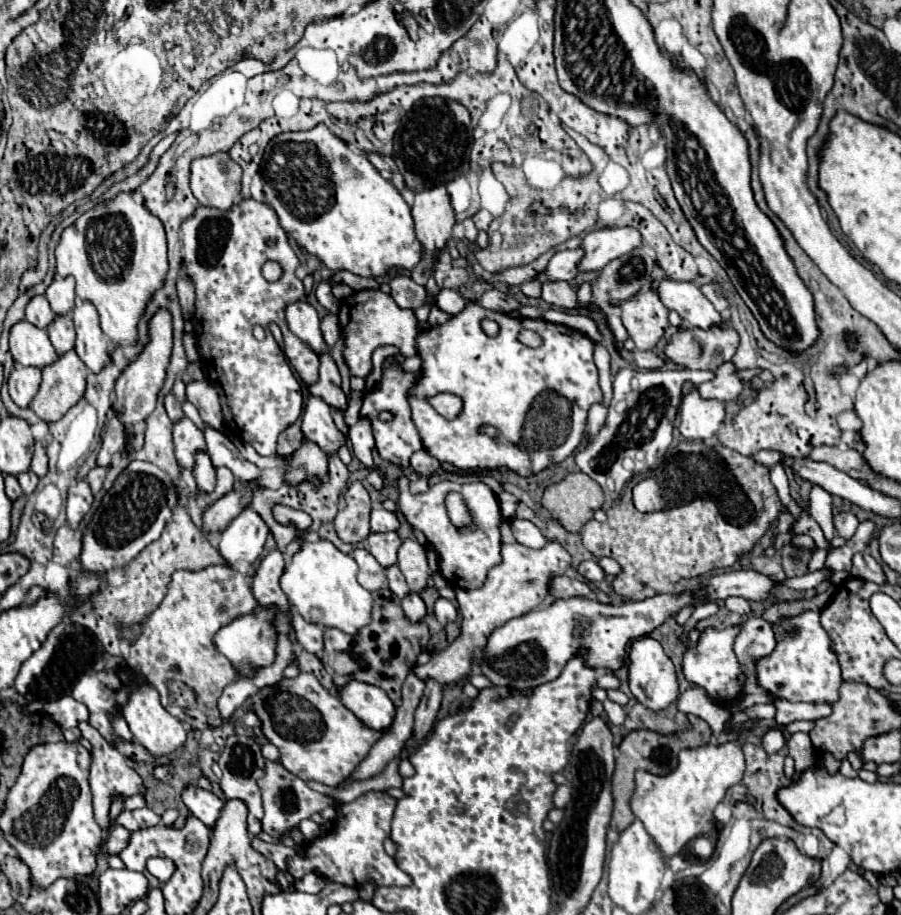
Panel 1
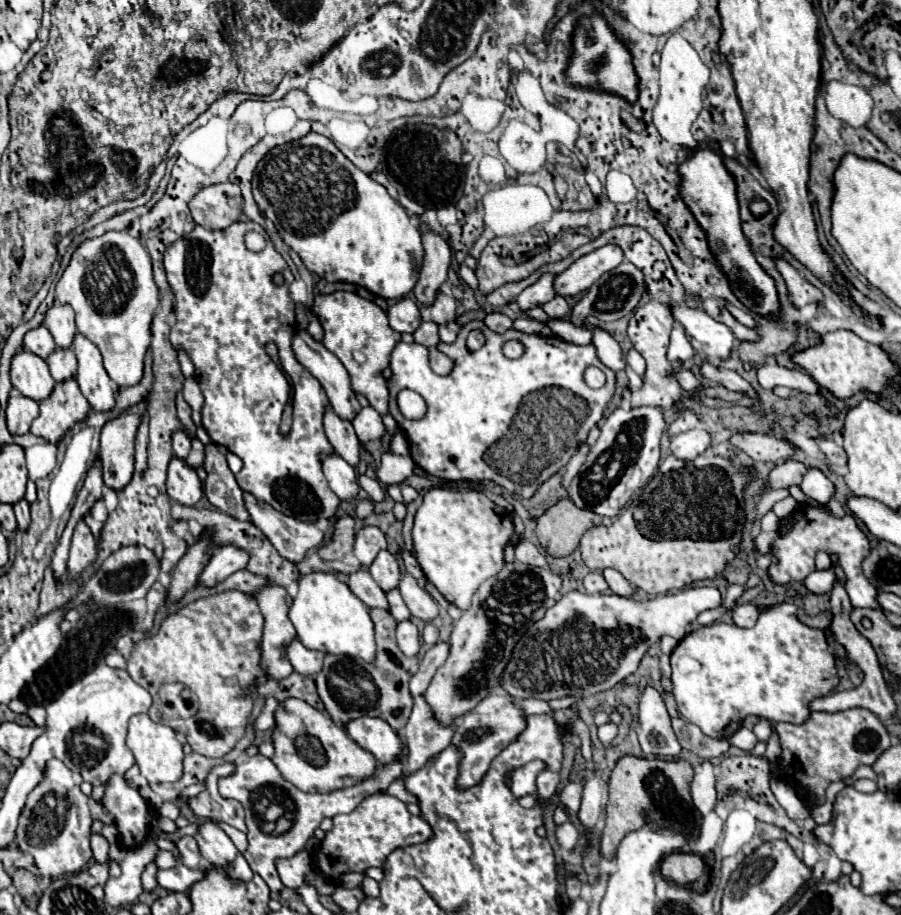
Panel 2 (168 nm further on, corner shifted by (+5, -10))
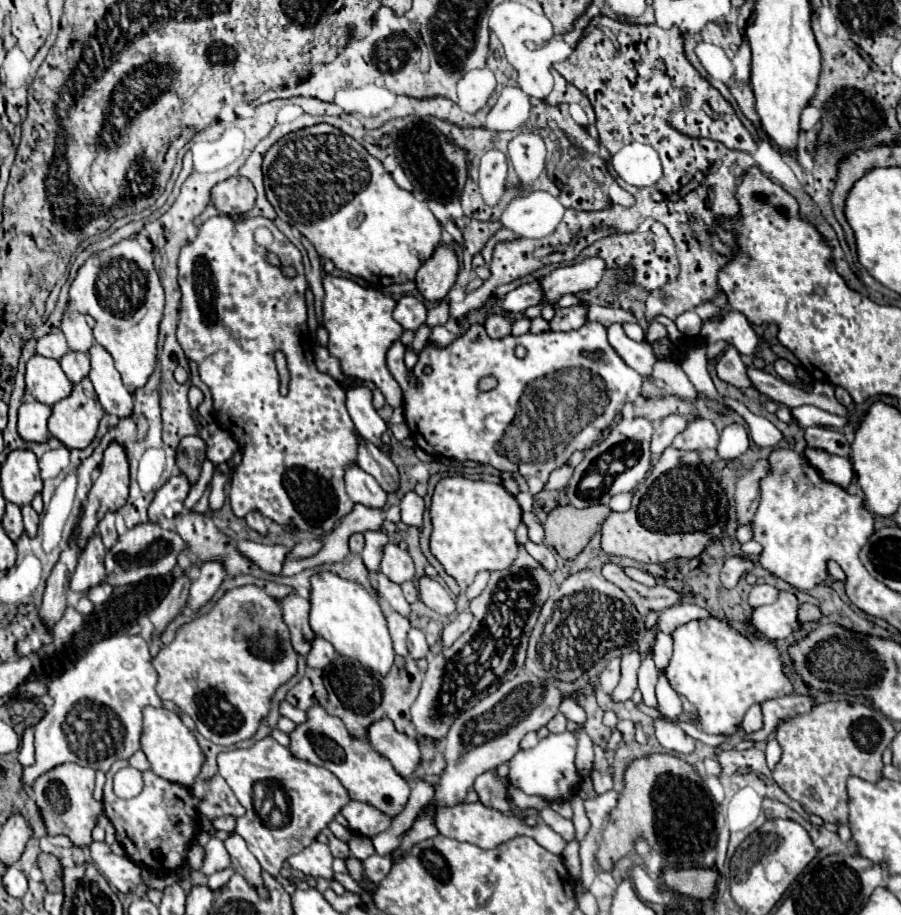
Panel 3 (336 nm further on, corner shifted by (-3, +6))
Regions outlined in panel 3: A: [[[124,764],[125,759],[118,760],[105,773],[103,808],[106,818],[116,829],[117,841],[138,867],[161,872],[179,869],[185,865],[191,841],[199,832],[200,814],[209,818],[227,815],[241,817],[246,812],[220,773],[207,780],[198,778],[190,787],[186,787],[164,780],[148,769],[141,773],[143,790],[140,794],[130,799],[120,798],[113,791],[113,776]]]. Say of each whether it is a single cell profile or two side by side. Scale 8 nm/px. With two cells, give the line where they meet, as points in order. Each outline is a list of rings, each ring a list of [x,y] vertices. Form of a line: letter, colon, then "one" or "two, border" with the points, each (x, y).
A: two, border (189, 787), (191, 794), (198, 803), (197, 809), (200, 813)

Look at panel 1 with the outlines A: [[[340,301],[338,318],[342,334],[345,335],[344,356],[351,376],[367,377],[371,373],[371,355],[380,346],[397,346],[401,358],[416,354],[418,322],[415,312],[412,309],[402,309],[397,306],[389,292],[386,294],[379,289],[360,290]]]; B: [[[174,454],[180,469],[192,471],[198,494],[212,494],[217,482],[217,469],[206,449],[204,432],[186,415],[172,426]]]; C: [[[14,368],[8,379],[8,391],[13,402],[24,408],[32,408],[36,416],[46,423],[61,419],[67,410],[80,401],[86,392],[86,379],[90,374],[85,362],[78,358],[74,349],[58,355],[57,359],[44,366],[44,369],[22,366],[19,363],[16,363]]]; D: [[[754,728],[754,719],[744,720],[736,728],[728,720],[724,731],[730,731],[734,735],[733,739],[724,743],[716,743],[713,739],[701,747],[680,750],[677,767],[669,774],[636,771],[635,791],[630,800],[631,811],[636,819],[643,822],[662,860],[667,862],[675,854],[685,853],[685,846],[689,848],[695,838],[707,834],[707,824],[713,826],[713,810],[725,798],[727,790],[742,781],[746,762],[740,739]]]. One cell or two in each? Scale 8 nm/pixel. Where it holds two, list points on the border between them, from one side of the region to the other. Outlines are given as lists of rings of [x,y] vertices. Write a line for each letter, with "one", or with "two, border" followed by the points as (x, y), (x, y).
A: one
B: two, border (205, 449), (198, 449), (193, 454), (194, 463), (191, 468), (192, 470)
C: two, border (42, 369), (41, 381), (30, 402), (30, 406)
D: one

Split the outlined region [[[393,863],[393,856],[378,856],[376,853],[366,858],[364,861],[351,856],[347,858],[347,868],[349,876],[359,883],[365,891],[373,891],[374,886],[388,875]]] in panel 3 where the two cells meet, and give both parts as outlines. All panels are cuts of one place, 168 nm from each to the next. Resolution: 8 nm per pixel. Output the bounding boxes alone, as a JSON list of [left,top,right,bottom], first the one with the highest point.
[[362,853,393,885],[347,856,374,891]]

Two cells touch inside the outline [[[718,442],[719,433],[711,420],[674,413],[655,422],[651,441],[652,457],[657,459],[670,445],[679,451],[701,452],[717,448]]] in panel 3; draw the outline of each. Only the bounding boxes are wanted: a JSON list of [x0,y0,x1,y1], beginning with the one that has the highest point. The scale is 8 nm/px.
[[651,413,691,459],[673,416,719,451]]

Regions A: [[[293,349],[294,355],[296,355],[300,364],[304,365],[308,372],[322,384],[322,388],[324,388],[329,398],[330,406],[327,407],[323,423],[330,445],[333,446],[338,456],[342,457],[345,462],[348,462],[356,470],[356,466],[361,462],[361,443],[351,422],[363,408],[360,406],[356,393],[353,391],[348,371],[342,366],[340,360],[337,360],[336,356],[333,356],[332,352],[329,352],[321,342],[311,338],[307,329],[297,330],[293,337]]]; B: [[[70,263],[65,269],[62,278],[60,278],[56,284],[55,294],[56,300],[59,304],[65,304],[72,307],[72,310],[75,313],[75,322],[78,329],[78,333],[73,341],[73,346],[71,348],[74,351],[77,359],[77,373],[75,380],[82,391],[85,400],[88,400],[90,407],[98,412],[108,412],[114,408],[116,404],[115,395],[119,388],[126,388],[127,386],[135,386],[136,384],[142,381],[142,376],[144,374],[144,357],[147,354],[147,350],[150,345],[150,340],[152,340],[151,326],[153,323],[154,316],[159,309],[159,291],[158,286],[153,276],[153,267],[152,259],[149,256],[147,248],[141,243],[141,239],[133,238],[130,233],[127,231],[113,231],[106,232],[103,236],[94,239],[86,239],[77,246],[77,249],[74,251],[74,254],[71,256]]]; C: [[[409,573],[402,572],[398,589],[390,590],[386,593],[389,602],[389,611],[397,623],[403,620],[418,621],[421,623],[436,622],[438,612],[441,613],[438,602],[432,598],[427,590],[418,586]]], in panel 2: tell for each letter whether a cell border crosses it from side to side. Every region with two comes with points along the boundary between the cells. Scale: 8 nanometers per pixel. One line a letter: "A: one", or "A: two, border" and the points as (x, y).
A: two, border (330, 405), (339, 417), (350, 422)
B: two, border (78, 333), (85, 336), (99, 351), (105, 372), (119, 387)
C: two, border (399, 589), (401, 597), (413, 619)

